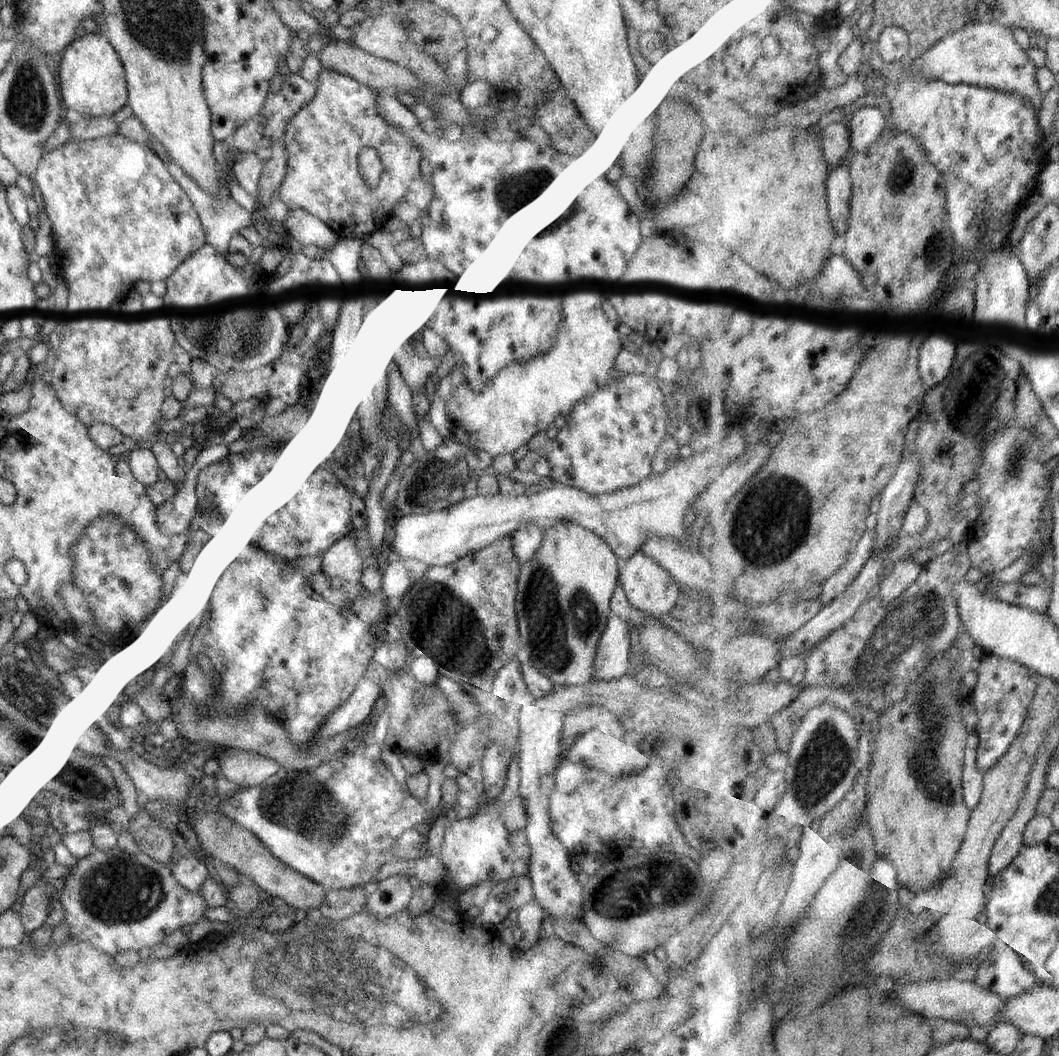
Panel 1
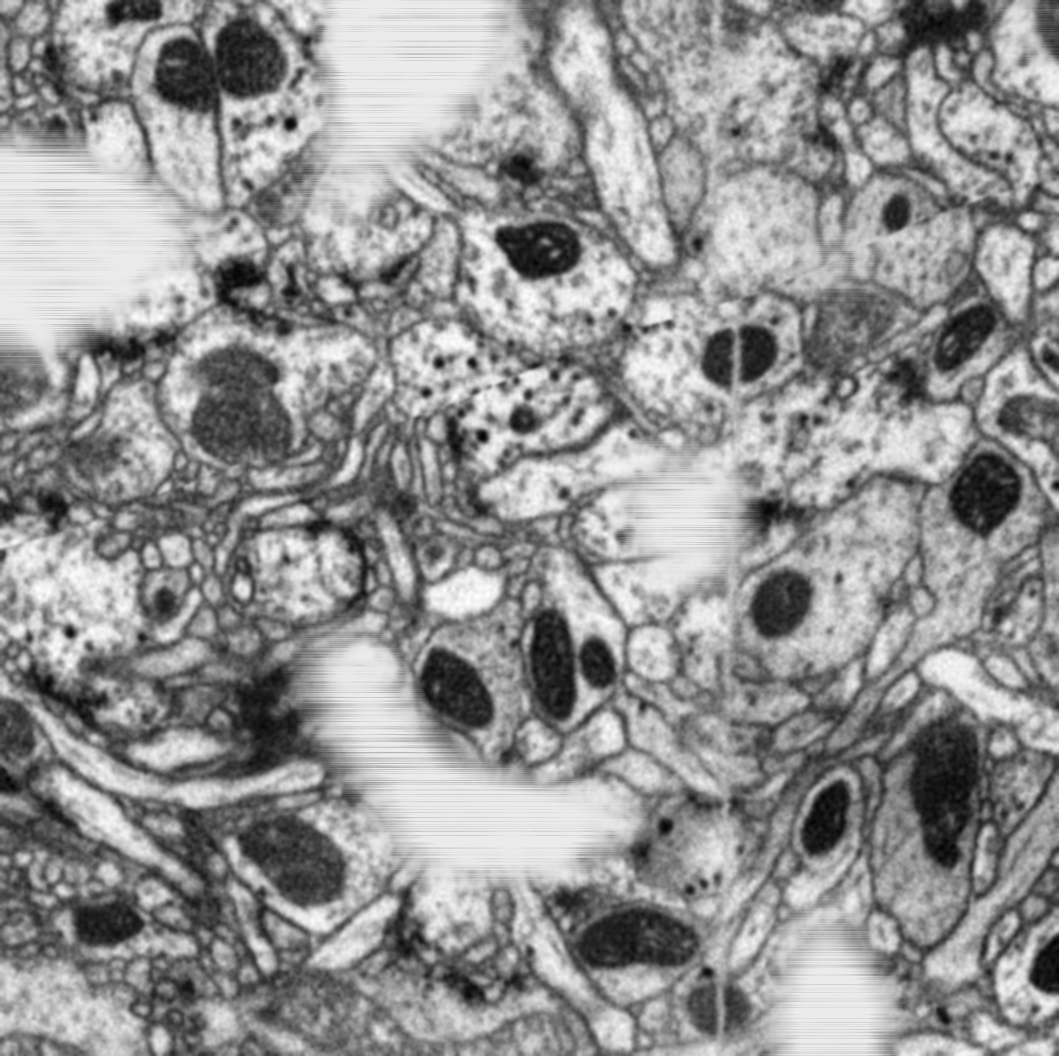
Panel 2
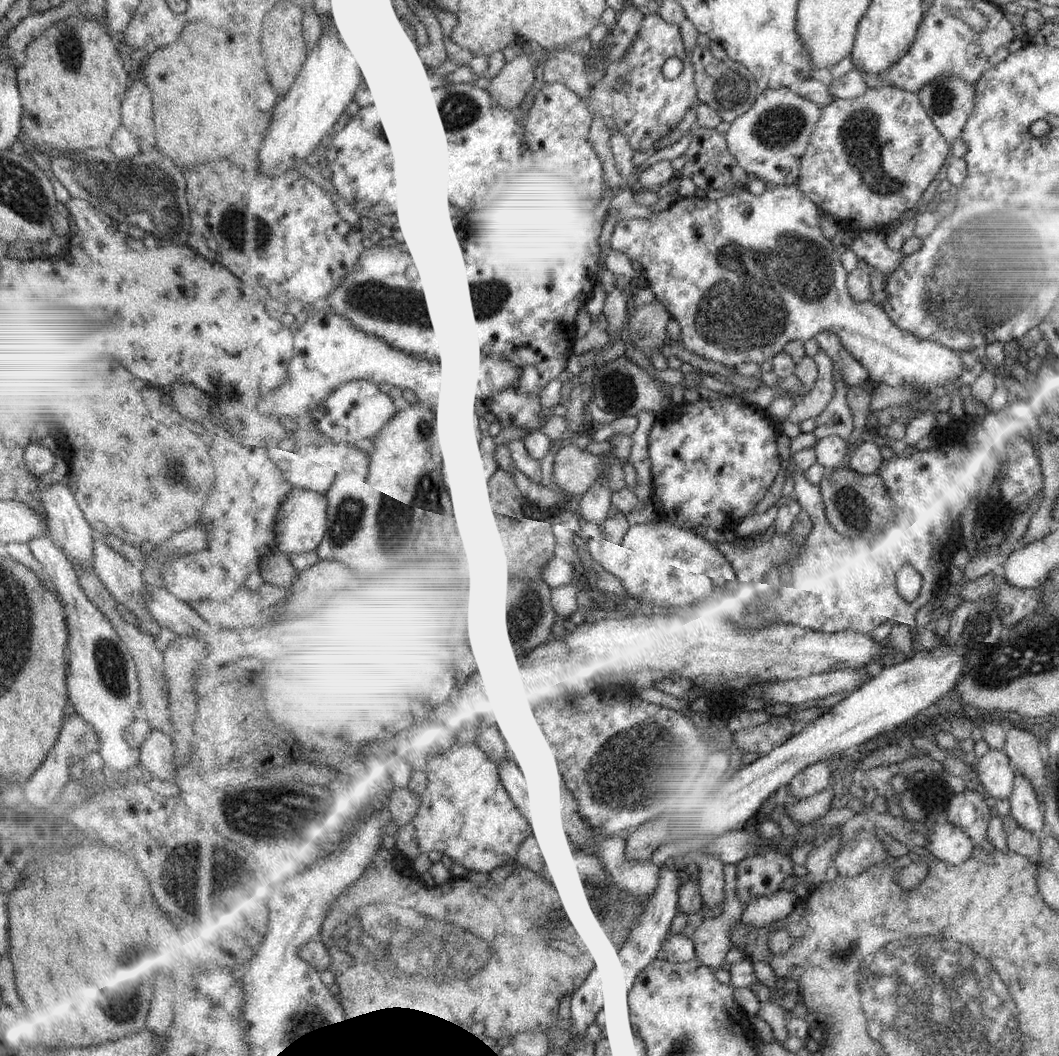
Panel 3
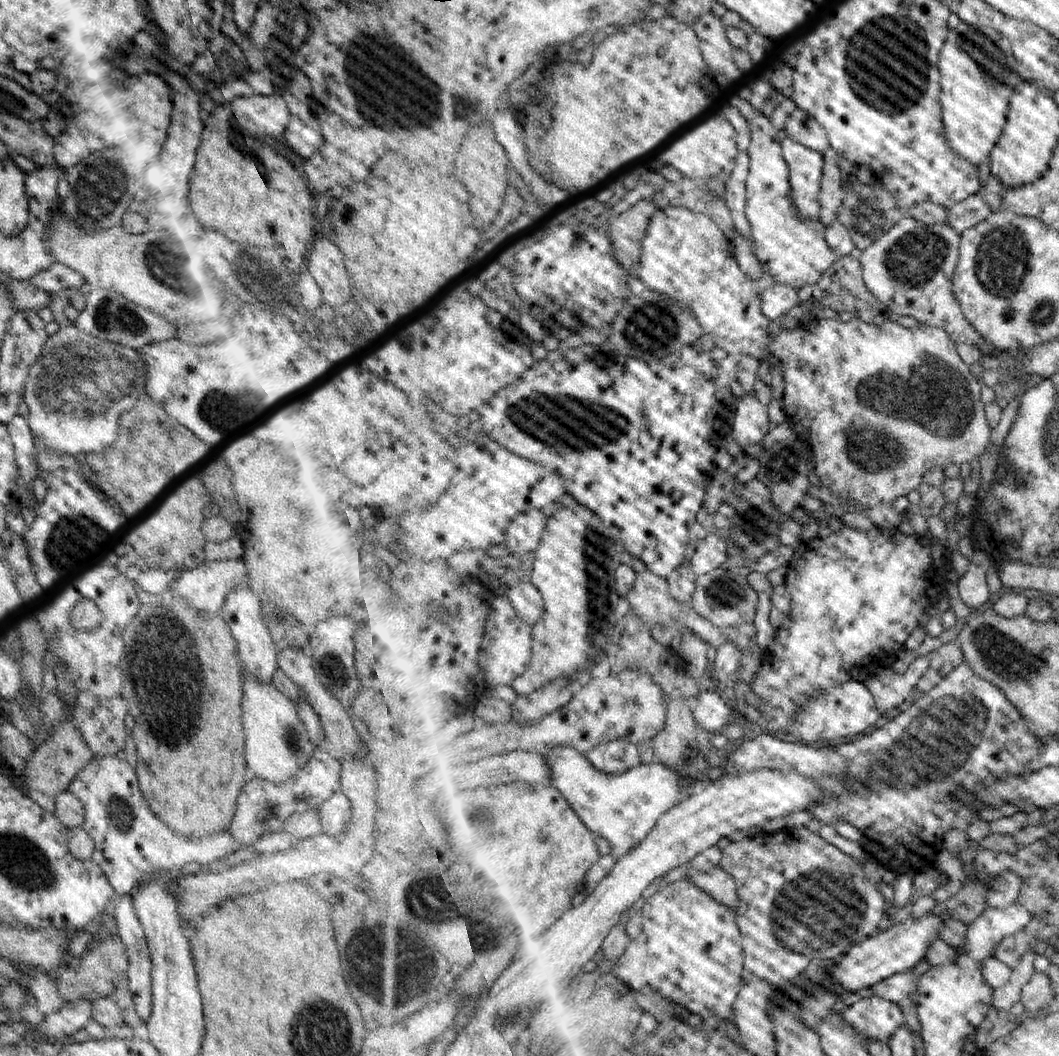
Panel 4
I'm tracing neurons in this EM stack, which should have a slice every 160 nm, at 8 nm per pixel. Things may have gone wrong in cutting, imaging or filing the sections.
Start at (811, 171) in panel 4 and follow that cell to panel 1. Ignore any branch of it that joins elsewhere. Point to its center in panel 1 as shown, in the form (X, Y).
(321, 144)

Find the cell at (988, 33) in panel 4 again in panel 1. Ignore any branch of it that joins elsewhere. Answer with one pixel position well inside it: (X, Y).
(152, 20)

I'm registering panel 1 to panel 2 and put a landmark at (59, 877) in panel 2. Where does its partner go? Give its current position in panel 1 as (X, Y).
(88, 846)

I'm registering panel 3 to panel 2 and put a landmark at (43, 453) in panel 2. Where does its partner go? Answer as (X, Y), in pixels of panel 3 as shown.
(948, 348)

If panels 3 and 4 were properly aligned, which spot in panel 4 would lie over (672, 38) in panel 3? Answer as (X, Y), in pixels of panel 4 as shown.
(807, 162)

